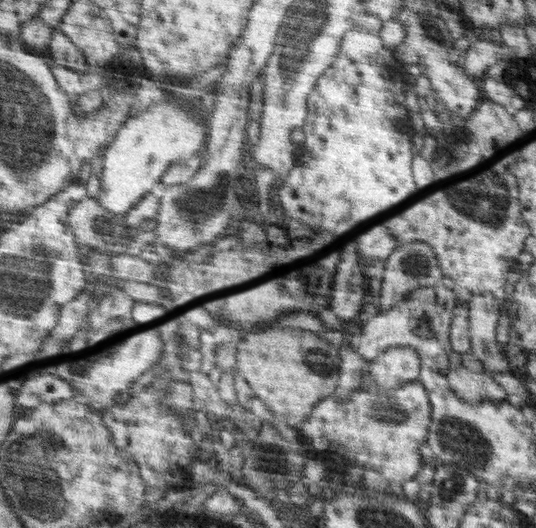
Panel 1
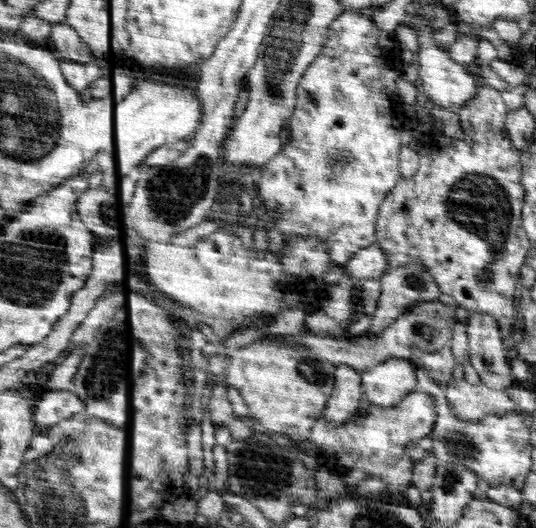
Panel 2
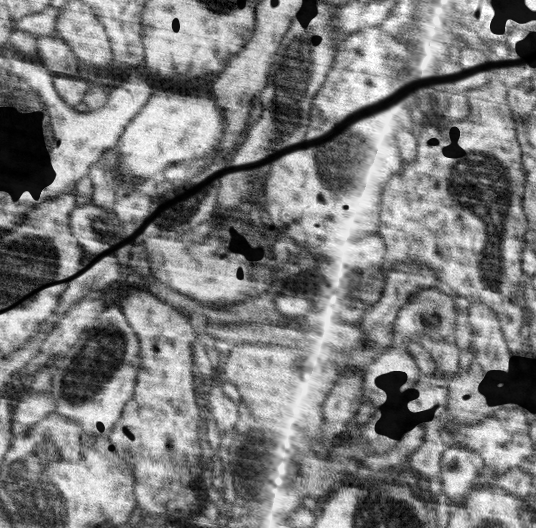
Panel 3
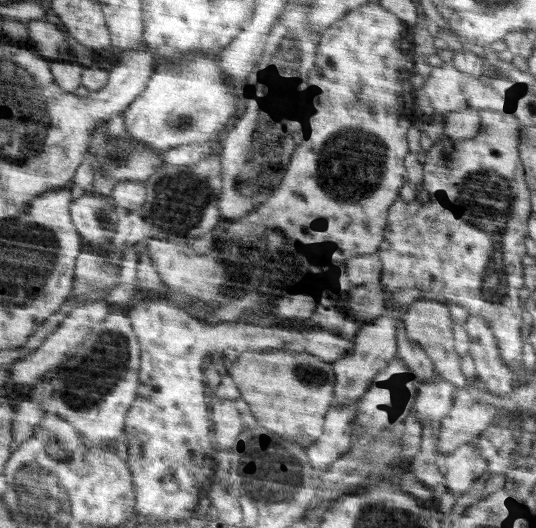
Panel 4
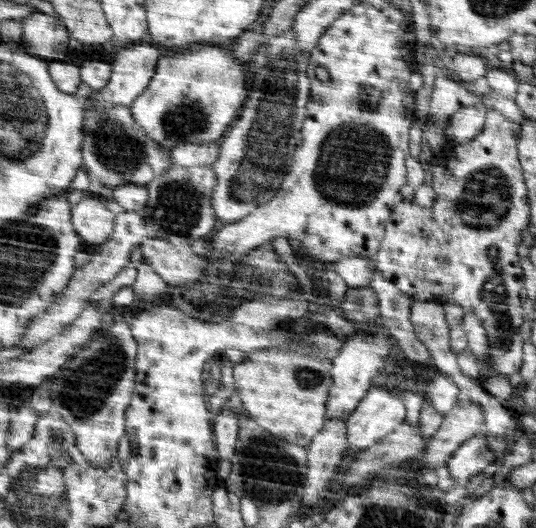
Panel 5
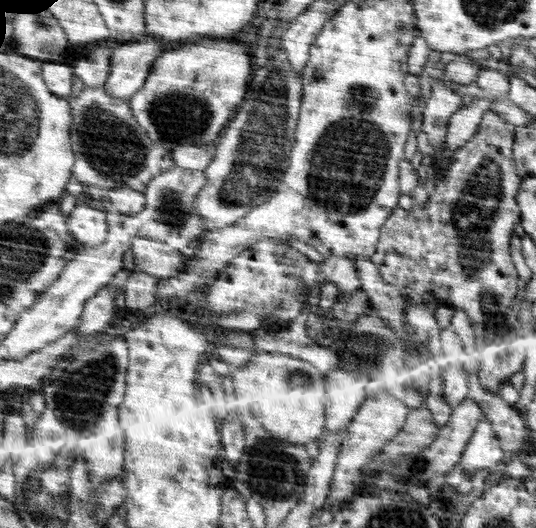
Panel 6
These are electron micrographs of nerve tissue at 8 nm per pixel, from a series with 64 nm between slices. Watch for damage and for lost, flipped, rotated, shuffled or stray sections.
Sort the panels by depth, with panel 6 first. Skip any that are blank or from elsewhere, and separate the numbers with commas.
6, 5, 4, 3, 2, 1

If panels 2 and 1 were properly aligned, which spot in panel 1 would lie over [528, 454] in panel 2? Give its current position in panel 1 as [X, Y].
[529, 450]

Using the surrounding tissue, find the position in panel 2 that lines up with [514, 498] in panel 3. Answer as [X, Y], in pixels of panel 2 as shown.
[511, 507]

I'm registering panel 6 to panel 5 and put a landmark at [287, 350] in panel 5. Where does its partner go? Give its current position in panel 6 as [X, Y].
[282, 351]

